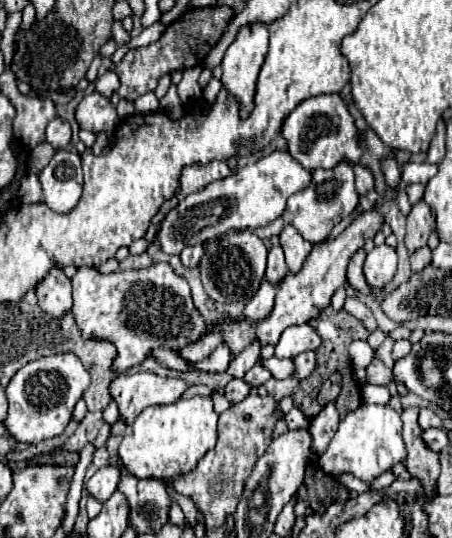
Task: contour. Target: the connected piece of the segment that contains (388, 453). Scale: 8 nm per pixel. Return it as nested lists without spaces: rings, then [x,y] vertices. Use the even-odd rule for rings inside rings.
[[[362,404],[358,410],[350,412],[342,422],[338,432],[334,434],[328,450],[318,456],[318,464],[328,474],[350,472],[356,478],[370,482],[382,472],[390,470],[398,462],[406,458],[406,448],[402,440],[402,420],[400,414],[392,406],[378,404]]]

